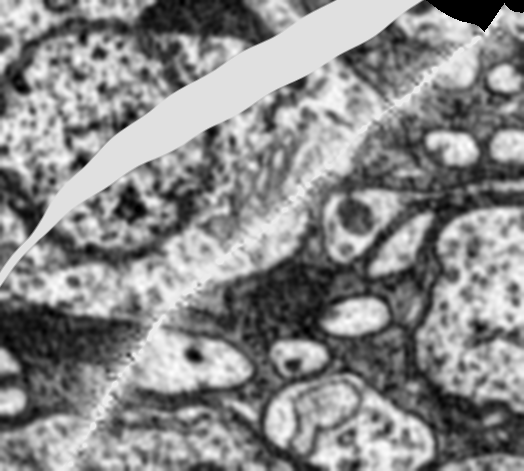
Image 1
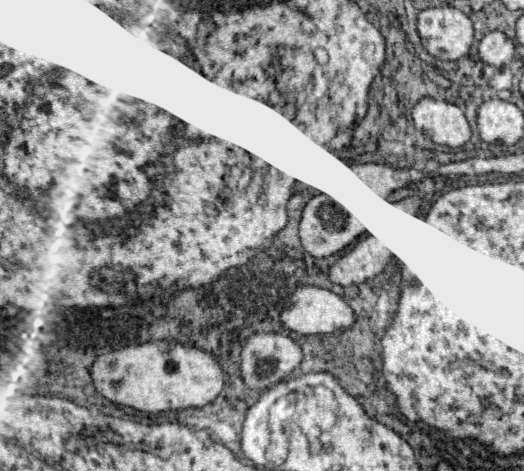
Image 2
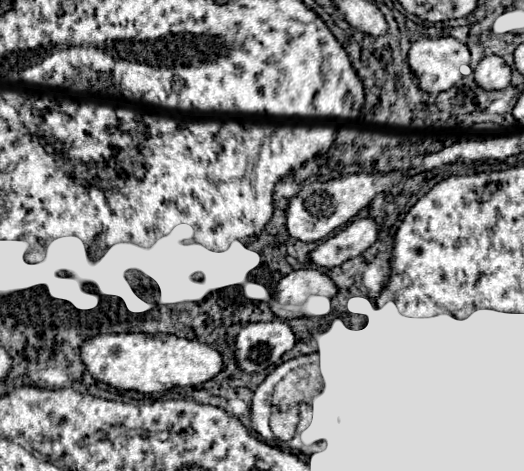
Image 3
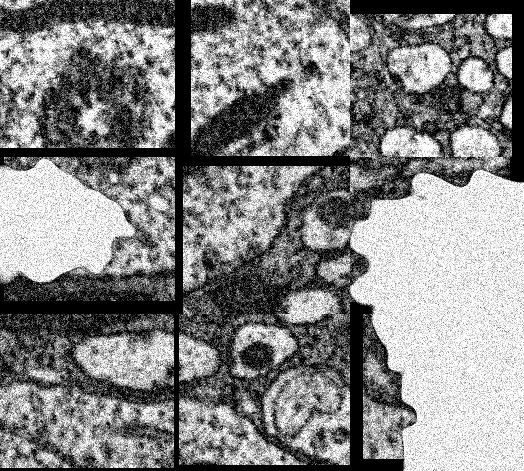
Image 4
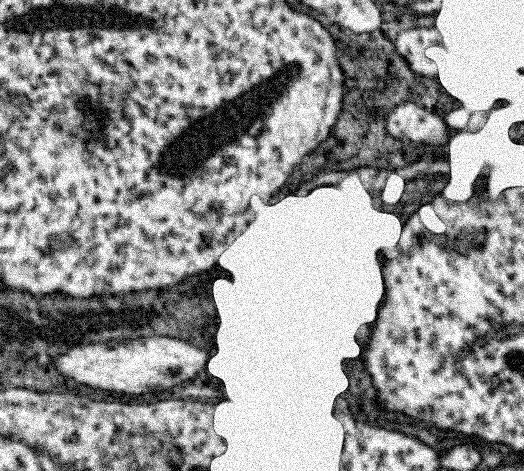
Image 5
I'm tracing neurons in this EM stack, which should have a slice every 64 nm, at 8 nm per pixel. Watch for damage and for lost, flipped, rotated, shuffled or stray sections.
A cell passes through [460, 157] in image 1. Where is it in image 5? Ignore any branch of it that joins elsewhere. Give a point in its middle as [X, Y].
[409, 123]

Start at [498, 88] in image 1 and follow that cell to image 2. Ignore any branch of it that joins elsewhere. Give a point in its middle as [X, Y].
[495, 49]

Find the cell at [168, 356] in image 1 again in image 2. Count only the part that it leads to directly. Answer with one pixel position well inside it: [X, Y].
[146, 379]

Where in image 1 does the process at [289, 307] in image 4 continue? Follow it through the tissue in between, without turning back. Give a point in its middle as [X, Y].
[362, 315]

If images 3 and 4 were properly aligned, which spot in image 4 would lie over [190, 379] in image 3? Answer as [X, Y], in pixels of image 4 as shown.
[198, 376]

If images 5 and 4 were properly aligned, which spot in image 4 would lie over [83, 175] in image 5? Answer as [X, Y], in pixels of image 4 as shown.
[87, 163]

